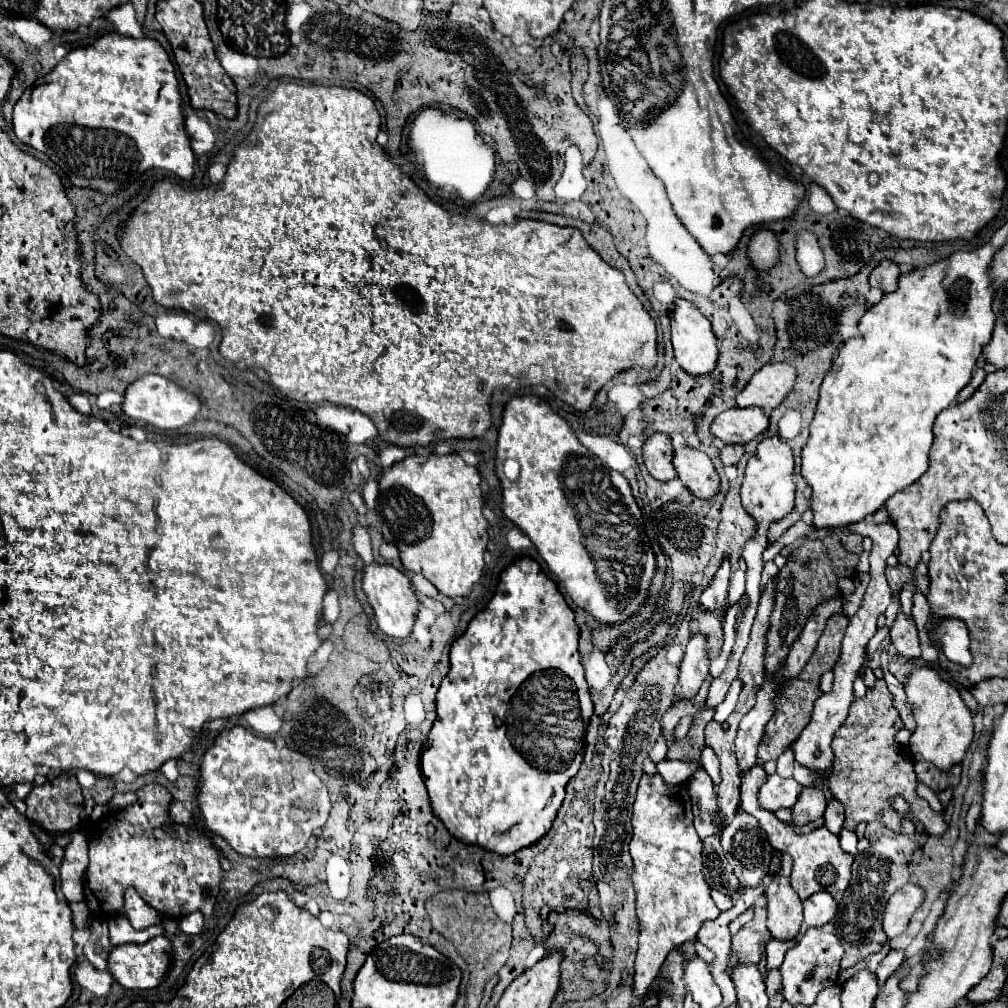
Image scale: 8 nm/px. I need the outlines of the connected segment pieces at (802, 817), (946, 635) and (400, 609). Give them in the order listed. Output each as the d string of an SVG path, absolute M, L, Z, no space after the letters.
M819 784L813 788L803 788L797 804L793 806L793 824L803 826L803 824L809 824L821 818L825 806L827 802L825 802L825 796Z
M943 620L935 626L935 632L941 640L943 654L961 666L971 666L971 652L969 652L969 630L961 620Z
M371 564L365 566L363 572L363 590L373 606L379 628L391 638L407 638L413 630L419 612L419 600L411 588L409 578L389 564Z

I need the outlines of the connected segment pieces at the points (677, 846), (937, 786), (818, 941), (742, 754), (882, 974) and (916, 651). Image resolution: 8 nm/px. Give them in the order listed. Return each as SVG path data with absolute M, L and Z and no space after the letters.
M659 772L643 774L637 790L637 798L633 804L633 838L629 842L629 852L635 862L633 868L633 886L637 896L637 918L639 918L639 950L635 960L635 996L643 1000L655 976L659 974L667 954L681 946L687 940L695 940L699 928L707 920L715 920L719 916L719 908L711 898L711 888L703 876L703 858L701 858L701 840L693 828L691 814L691 796L689 786L681 784L665 784Z
M915 762L915 772L917 772L917 778L925 786L929 786L935 794L939 794L945 788L955 788L959 784L961 766L955 766L949 772L941 772L933 764L929 764L929 762Z
M809 928L805 936L785 954L785 960L781 964L785 1000L793 1006L795 1004L811 1006L821 990L837 984L841 958L843 958L843 944L837 934L823 932L821 928Z
M775 678L765 680L763 688L757 692L757 704L753 710L741 720L739 732L735 738L735 756L739 762L739 774L751 770L757 764L757 746L765 734L765 724L775 712L775 698L777 698Z
M891 950L891 952L881 960L879 968L875 970L875 976L877 976L877 980L879 980L879 986L883 984L883 978L889 978L889 976L899 968L901 960L903 960L903 954L897 952L897 950Z
M899 612L899 616L895 618L895 624L891 626L889 638L893 642L893 646L897 648L897 652L909 660L921 658L921 648L919 648L919 640L917 640L917 630L915 630L915 622L911 618L907 618L903 612Z

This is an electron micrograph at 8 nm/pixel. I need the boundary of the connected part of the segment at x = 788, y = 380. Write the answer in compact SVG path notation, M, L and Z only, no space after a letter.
M785 362L765 364L759 372L753 374L749 384L737 396L737 406L759 406L759 408L777 408L783 398L793 390L797 380L797 370Z

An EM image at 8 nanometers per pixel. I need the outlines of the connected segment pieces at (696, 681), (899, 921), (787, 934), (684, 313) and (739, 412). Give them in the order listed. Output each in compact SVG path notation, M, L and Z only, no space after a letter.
M703 634L691 636L685 658L681 662L681 674L679 674L679 698L693 698L703 684L703 680L709 674L709 658L707 658L707 638Z
M905 884L889 898L889 904L883 916L883 930L889 938L895 938L905 932L913 912L923 904L923 898L925 898L925 892L917 884Z
M783 854L781 872L765 888L767 928L775 940L795 940L803 922L801 900L789 884L791 858Z
M675 300L675 310L671 316L671 340L673 340L673 350L675 350L675 360L679 366L691 374L691 376L703 376L715 370L717 366L717 338L711 330L711 322L689 302L685 300Z
M731 408L721 412L711 424L711 432L725 444L747 444L767 432L767 428L769 416L759 408Z

